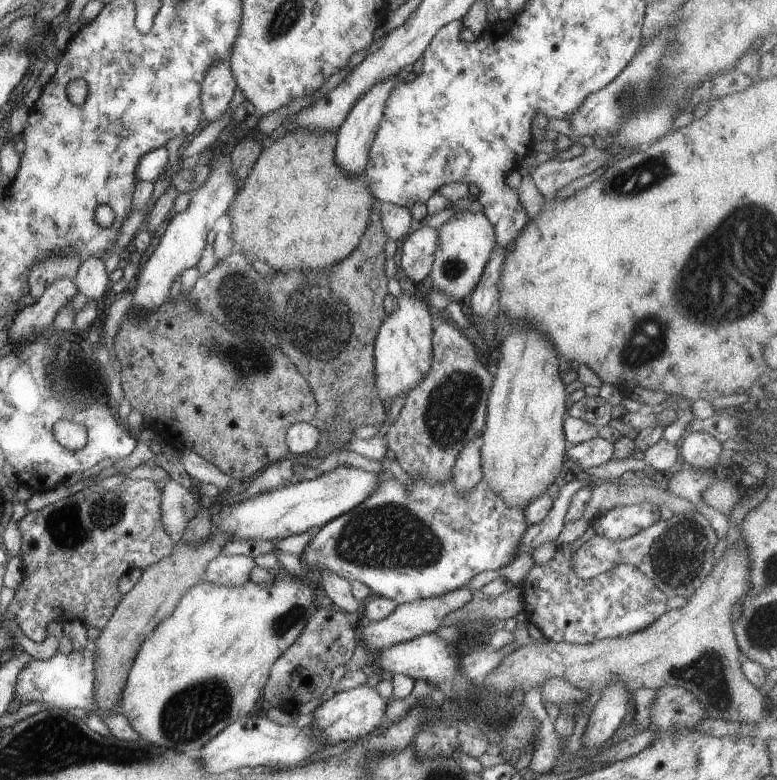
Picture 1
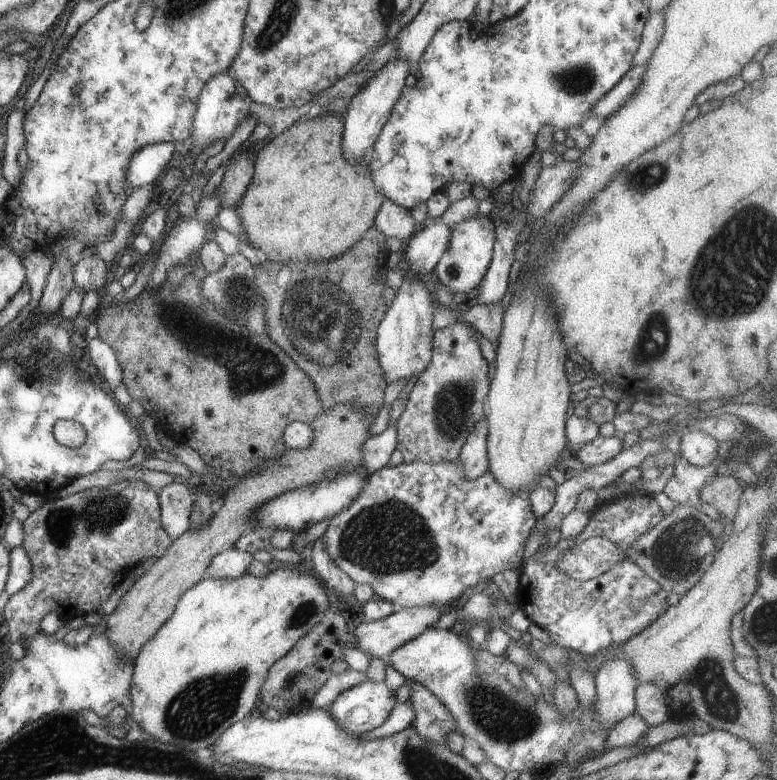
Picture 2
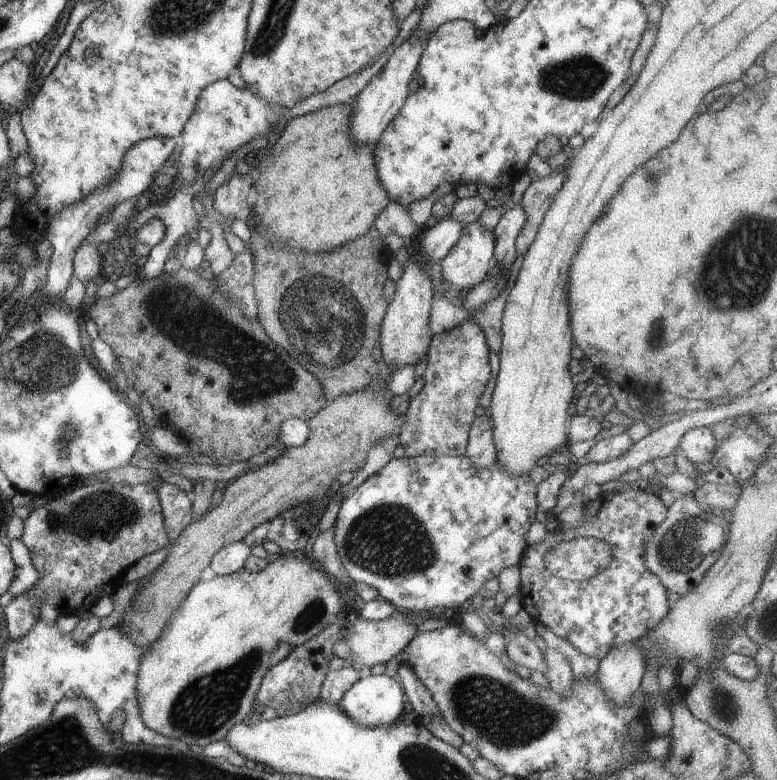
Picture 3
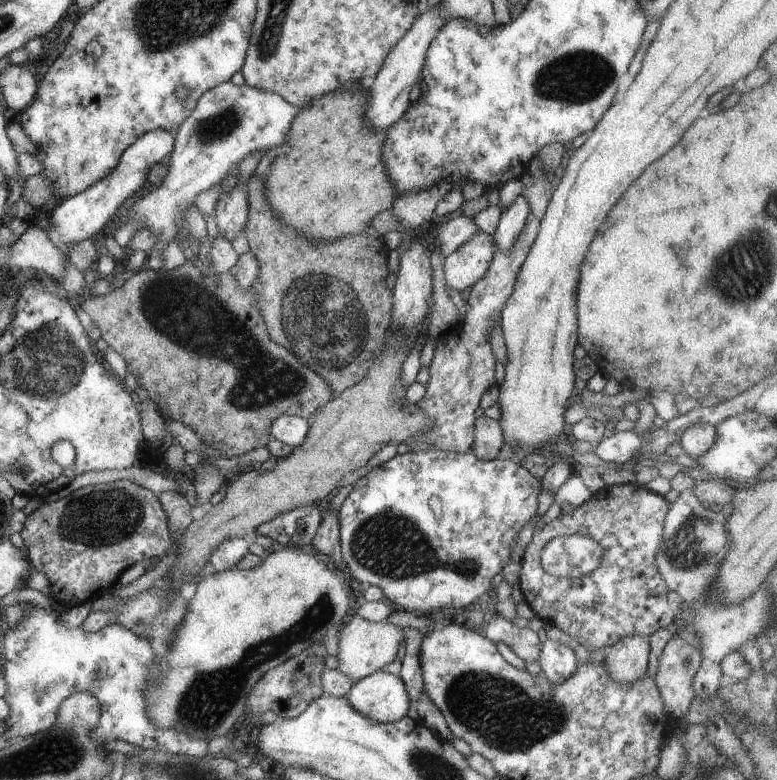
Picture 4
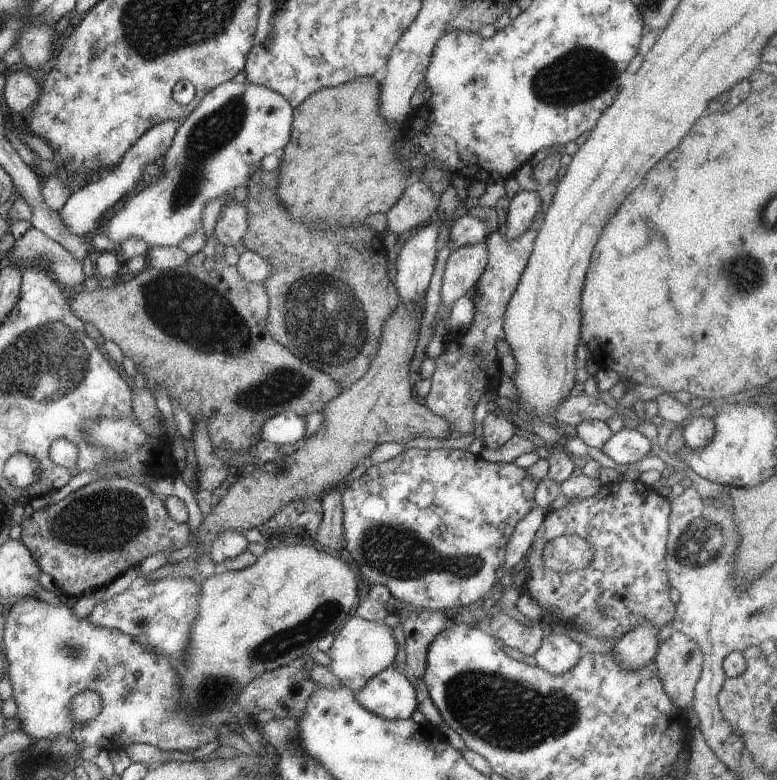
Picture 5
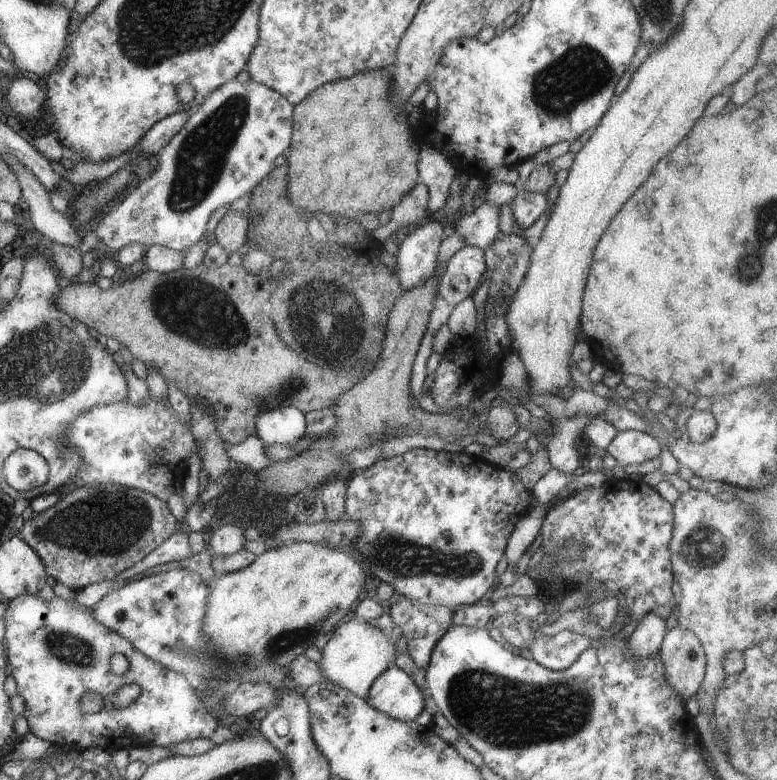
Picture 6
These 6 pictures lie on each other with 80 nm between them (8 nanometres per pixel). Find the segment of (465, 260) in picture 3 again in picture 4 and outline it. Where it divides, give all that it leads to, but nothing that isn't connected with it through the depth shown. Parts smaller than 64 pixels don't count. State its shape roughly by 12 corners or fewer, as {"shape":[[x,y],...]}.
{"shape":[[480,230],[445,257],[448,292],[484,278],[496,249]]}

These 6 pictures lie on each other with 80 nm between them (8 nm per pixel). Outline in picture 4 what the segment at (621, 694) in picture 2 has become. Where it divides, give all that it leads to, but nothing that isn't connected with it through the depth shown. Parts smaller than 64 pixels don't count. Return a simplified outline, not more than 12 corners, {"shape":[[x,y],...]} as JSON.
{"shape":[[634,635],[605,648],[608,674],[623,685],[647,674],[650,645]]}

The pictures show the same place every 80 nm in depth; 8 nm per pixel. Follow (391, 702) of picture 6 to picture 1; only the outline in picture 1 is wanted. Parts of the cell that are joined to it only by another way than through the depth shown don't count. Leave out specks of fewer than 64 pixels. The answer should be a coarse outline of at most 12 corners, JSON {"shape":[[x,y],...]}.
{"shape":[[364,684],[312,712],[330,746],[386,721],[388,699]]}

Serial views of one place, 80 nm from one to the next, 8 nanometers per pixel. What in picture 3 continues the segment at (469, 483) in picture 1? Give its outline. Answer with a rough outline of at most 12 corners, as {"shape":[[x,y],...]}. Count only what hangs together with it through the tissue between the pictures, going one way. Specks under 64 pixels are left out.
{"shape":[[477,416],[465,454],[478,469],[497,462],[493,424]]}

